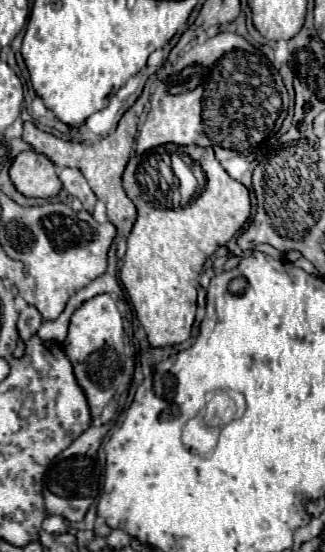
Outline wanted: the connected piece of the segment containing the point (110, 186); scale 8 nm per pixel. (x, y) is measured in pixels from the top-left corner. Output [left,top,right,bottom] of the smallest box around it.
[22,110,136,236]

